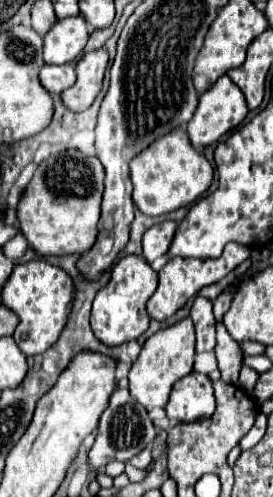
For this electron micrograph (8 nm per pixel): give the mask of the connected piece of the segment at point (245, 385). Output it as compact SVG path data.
M243 367L241 369L241 375L239 375L239 387L245 391L245 393L251 393L253 391L253 387L255 387L255 383L257 383L257 371L255 369L249 369L249 367Z

